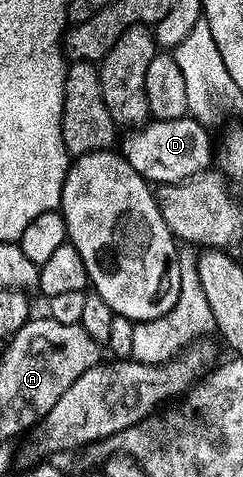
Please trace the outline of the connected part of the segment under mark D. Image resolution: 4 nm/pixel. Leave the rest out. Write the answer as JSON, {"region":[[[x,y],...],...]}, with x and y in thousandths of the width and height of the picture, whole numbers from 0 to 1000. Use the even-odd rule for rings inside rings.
{"region":[[[794,243],[728,247],[724,252],[658,252],[654,247],[605,254],[597,264],[539,270],[506,279],[494,289],[494,321],[576,369],[621,386],[724,386],[807,369],[831,356],[868,354],[872,333],[889,314],[864,306],[864,281],[844,262]]]}

